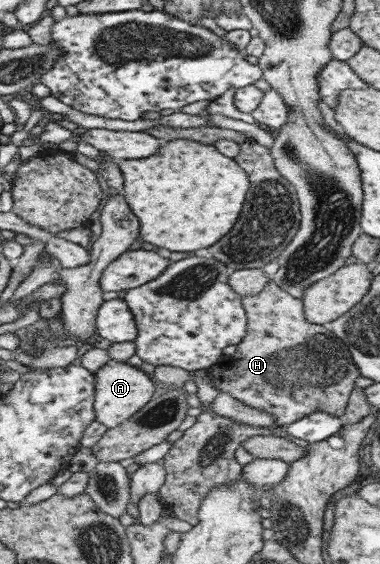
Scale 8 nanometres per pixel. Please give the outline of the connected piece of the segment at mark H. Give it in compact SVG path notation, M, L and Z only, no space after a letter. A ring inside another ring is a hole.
M271 279L256 294L242 297L242 304L243 310L247 312L246 337L236 344L233 355L208 369L214 388L218 392L230 394L250 407L272 414L276 417L274 426L288 425L314 412L328 413L340 418L354 389L354 380L359 376L345 343L326 325L308 323L304 319L302 300L276 287Z

